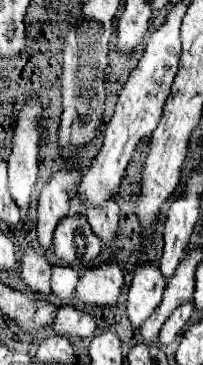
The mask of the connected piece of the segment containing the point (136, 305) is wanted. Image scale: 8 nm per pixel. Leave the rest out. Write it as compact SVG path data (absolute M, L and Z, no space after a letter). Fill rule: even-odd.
M145 263L135 269L129 293L127 293L127 313L131 325L137 329L141 323L157 309L165 289L165 277L157 265Z

